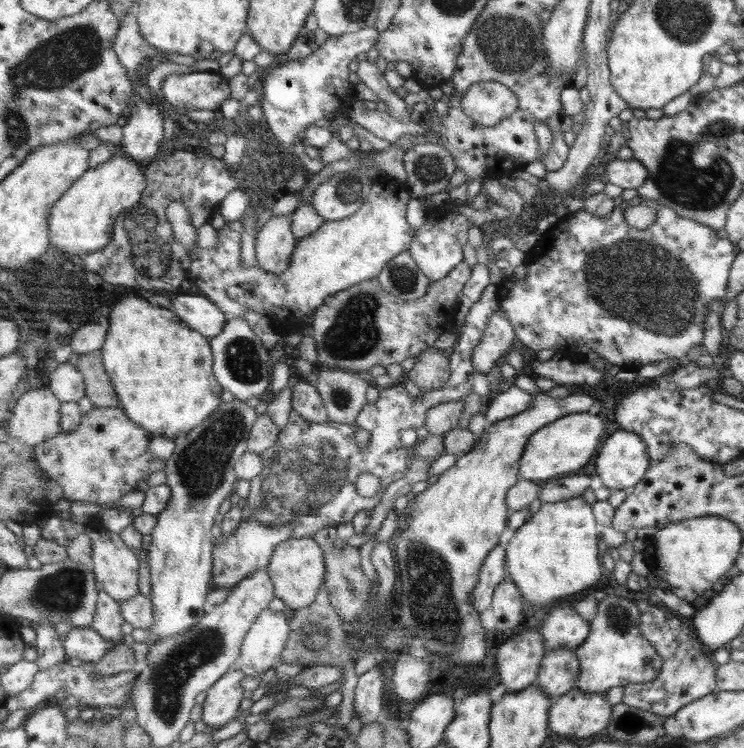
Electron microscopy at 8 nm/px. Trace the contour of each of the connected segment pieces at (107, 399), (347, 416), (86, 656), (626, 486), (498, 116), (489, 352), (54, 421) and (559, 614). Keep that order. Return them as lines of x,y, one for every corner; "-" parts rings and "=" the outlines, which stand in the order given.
102,351
80,355
76,366
83,374
86,396
95,408
107,409
121,406
118,392
115,391
110,376
107,375
=
318,365
316,388
334,423
354,424
367,405
369,382
358,373
=
72,628
64,639
67,658
78,658
85,664
99,662
113,647
101,633
93,628
=
618,429
609,434
595,455
595,471
609,490
630,490
650,465
645,443
635,433
=
483,81
471,85
461,103
467,116
485,126
495,126
512,114
517,99
503,83
=
501,306
489,319
485,335
481,339
481,345
475,348
475,353
471,357
473,366
481,374
491,377
489,372
495,367
501,367
503,356
511,351
514,332
511,328
511,322
508,321
=
36,386
17,400
8,421
8,433
37,446
62,432
62,403
49,386
=
561,604
559,608
547,612
543,628
539,628
546,652
557,649
573,651
583,642
588,630
588,624
585,624
568,604

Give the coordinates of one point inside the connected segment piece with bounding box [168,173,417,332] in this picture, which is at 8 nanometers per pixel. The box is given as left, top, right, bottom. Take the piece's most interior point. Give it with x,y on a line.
343,253

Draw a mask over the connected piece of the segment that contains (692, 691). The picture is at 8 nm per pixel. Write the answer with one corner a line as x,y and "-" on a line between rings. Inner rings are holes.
651,606
650,611
640,612
637,626
641,636
659,655
660,667
655,678
649,682
630,682
622,687
621,703
642,711
652,712
663,718
671,716
689,702
715,691
715,665
711,657
701,651
702,643
689,626
688,620

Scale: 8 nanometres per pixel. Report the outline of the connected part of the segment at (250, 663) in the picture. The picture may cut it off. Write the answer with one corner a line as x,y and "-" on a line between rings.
267,607
258,616
250,632
247,633
236,667
241,669
246,675
257,678
279,664
282,652
285,650
291,634
290,614
291,612
287,609
277,612

